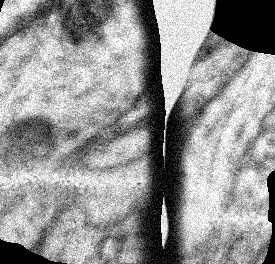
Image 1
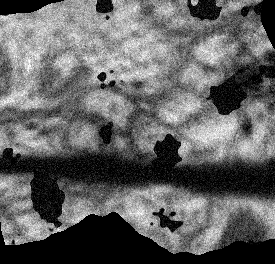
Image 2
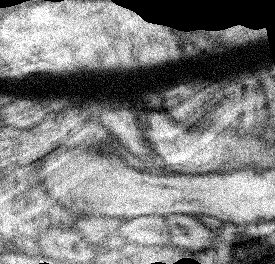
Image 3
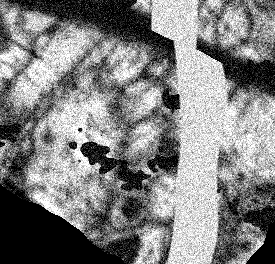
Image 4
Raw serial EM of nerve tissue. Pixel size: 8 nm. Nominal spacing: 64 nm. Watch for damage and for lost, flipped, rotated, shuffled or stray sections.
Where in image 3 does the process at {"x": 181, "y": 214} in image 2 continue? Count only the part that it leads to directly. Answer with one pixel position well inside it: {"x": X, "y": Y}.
{"x": 188, "y": 232}

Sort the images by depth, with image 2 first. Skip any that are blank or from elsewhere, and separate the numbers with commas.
2, 4, 3, 1

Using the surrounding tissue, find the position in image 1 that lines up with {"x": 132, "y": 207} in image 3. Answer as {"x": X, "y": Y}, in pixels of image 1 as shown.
{"x": 219, "y": 195}

